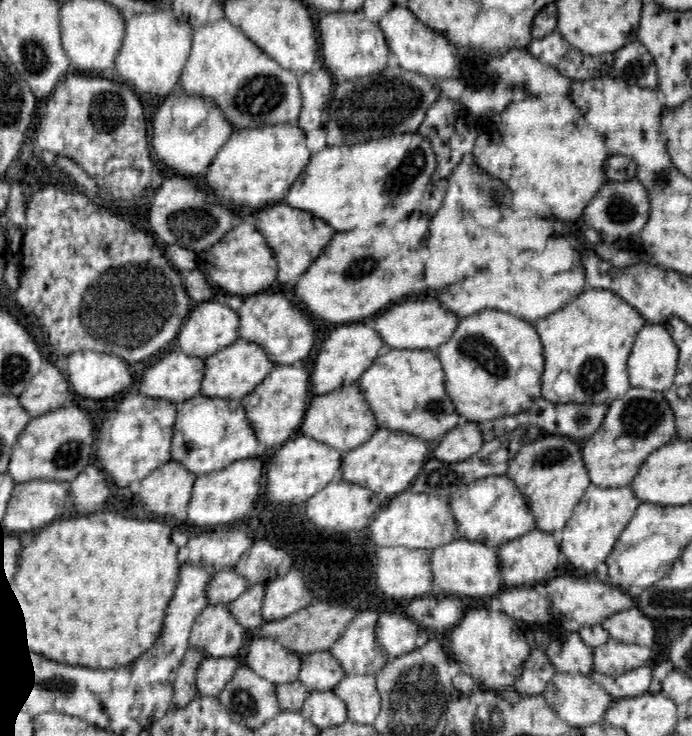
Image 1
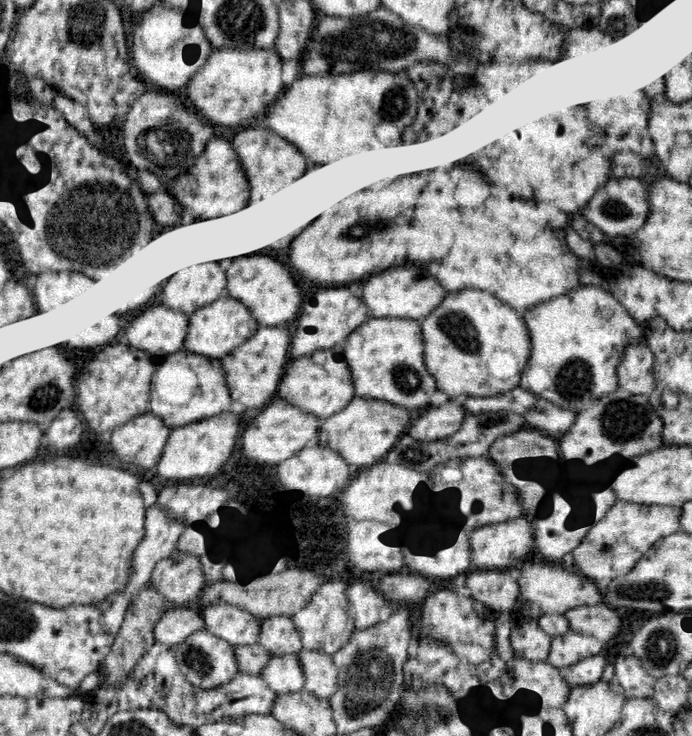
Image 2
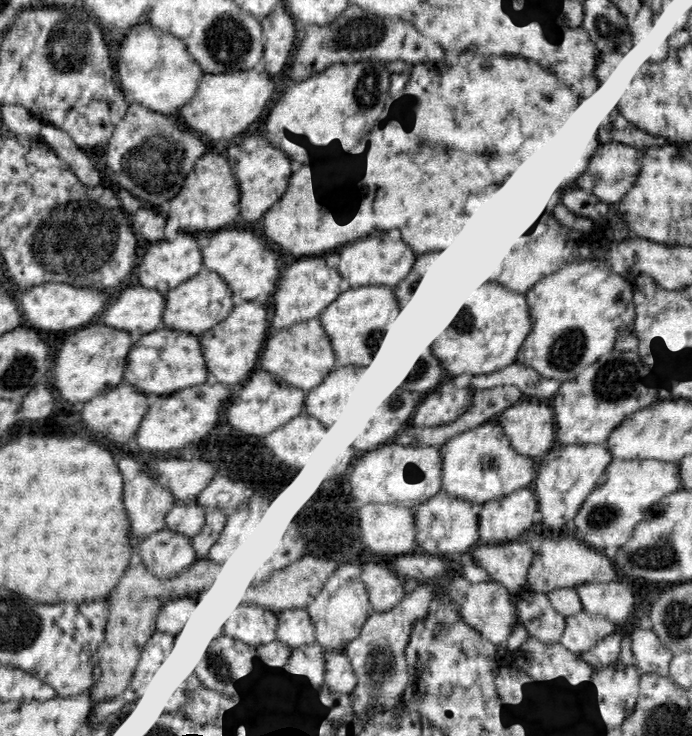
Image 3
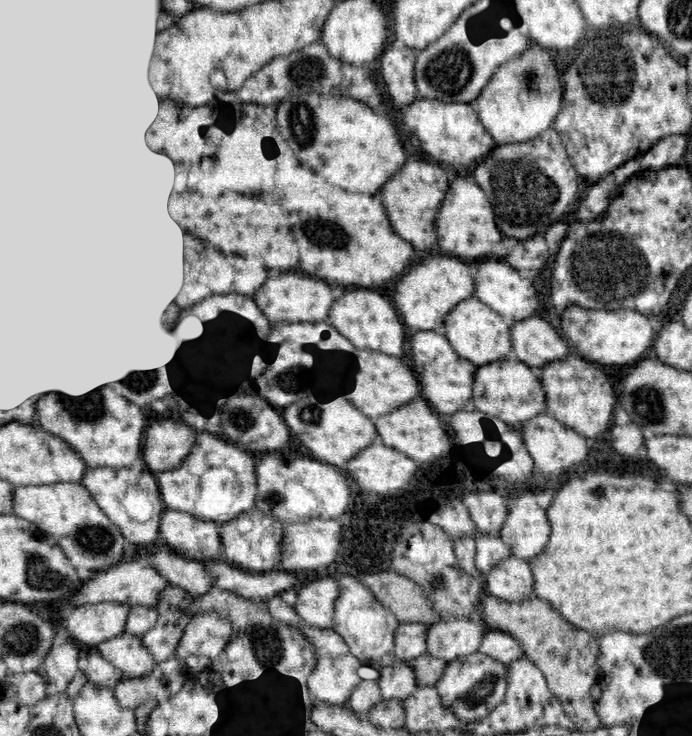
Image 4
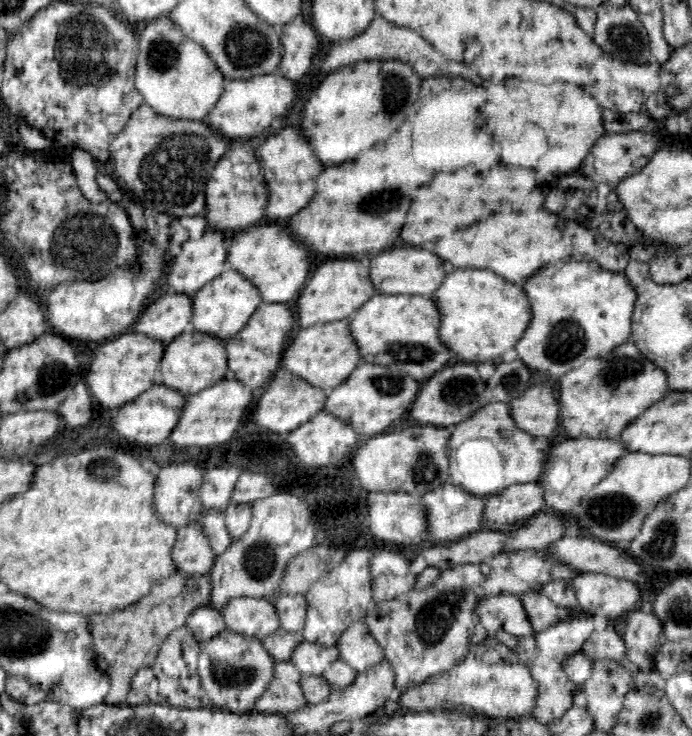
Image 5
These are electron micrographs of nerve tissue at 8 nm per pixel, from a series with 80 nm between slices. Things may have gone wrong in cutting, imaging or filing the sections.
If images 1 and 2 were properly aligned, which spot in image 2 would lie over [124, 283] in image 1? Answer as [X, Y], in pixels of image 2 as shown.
[90, 205]

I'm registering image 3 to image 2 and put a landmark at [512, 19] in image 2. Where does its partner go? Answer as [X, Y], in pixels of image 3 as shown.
[476, 6]

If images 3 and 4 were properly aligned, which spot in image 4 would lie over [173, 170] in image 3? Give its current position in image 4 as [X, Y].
[510, 201]

